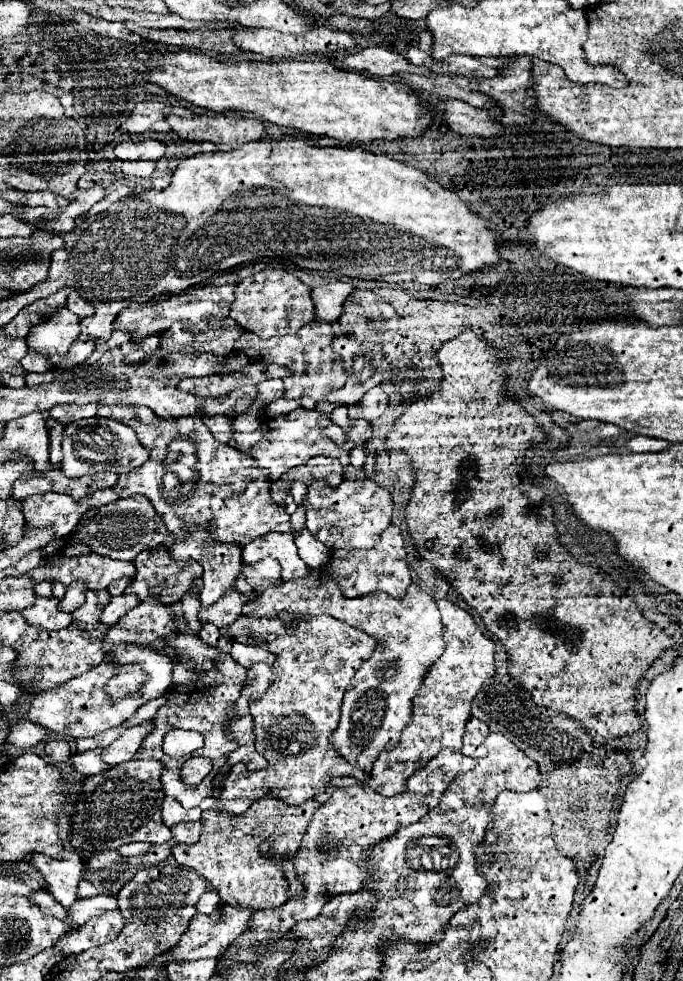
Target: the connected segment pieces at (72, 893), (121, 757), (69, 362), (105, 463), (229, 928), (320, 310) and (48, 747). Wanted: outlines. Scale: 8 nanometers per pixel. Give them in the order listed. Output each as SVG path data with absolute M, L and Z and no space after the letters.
M65 854L61 860L47 856L33 856L31 864L45 876L49 892L67 910L77 900L77 886L83 880L83 864L77 854Z
M149 720L149 724L127 728L117 740L113 740L107 748L103 748L103 752L101 752L103 762L109 766L117 766L121 762L133 760L143 736L149 734L149 728L153 728L153 720Z
M75 340L69 348L69 352L65 356L55 356L55 358L49 358L49 362L57 368L71 368L71 366L79 366L83 364L91 352L95 350L95 342L81 342L81 340Z
M95 416L87 420L77 420L65 426L61 470L67 478L83 478L97 472L123 474L141 466L143 462L147 462L147 458L149 458L149 452L139 444L135 432L117 420Z
M231 904L219 906L211 916L205 914L197 914L191 924L189 930L181 936L181 942L163 958L167 960L199 960L199 958L219 958L227 946L249 928L249 920L253 916L253 910L249 908L237 908Z
M331 282L315 286L311 290L311 298L315 304L315 318L333 324L341 316L343 304L353 290L355 288L349 282Z
M51 738L45 742L45 752L55 760L55 762L63 762L71 756L71 748L69 748L69 742L65 740L57 740L57 738Z

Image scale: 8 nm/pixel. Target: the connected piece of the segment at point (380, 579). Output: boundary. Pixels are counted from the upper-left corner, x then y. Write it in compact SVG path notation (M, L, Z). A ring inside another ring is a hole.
M389 526L381 534L381 542L369 550L369 552L347 552L347 550L335 550L331 554L331 560L321 566L325 570L331 570L329 580L335 580L341 588L341 594L347 598L359 598L365 594L371 594L375 590L381 590L389 594L395 600L401 600L411 584L411 574L407 566L407 554L403 548L403 538L397 526Z

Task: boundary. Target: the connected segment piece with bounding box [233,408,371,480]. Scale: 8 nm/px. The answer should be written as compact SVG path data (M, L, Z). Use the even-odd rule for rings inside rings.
M297 408L285 416L263 420L259 430L255 430L255 432L249 432L249 434L235 432L233 436L237 442L237 450L249 452L253 456L253 460L257 460L257 464L261 464L261 468L267 468L269 480L279 480L279 476L283 476L289 468L305 464L313 456L337 458L343 466L347 466L349 464L349 450L353 446L361 446L365 440L371 438L371 430L369 430L369 424L365 420L351 420L353 430L347 434L345 446L337 448L329 438L321 436L321 428L325 428L329 422L331 422L329 416L319 414L317 410Z

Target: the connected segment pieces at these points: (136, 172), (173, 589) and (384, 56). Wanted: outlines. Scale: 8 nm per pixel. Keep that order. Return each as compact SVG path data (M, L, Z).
M123 162L121 170L123 170L125 176L153 178L153 174L155 174L155 162Z
M161 546L161 548L151 548L149 552L141 552L135 558L135 568L137 568L137 576L135 580L127 586L127 594L137 594L139 600L157 596L159 600L163 600L165 604L175 604L181 600L181 596L191 590L191 586L201 578L201 564L197 560L189 560L189 562L181 562L181 560L173 560L169 556L169 548Z
M367 46L367 48L361 48L361 50L345 56L341 66L347 70L361 70L361 72L367 72L373 76L389 76L389 74L409 70L409 60L387 48Z

